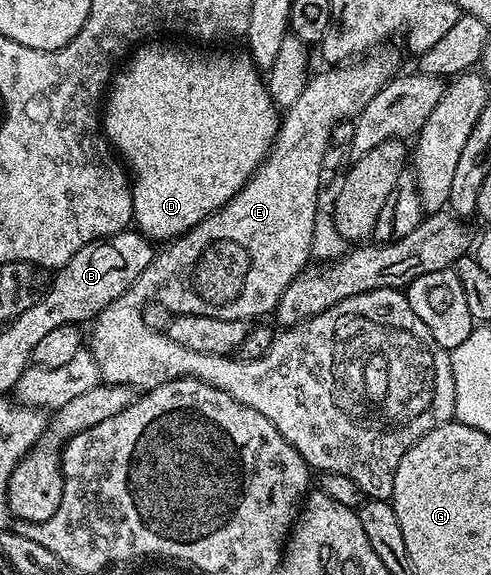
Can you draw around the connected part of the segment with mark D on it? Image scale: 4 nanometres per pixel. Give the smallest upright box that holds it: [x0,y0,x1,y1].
[101,43,280,242]

